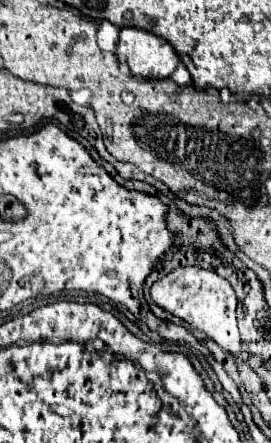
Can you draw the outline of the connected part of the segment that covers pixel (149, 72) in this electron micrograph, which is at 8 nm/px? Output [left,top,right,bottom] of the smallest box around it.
[117,28,179,80]

